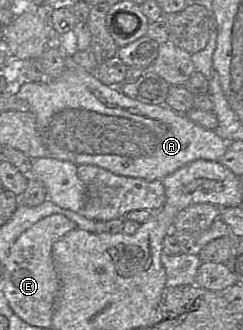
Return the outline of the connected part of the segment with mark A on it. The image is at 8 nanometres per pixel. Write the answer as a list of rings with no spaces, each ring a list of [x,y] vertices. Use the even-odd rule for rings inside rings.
[[[66,57],[64,72],[53,80],[26,82],[16,93],[28,103],[29,111],[36,119],[37,134],[49,152],[48,157],[69,161],[75,165],[94,165],[114,174],[142,178],[146,181],[162,180],[182,166],[205,159],[219,162],[226,153],[227,142],[214,130],[205,129],[165,104],[145,104],[123,94],[119,87],[101,83],[94,72],[75,64]]]

